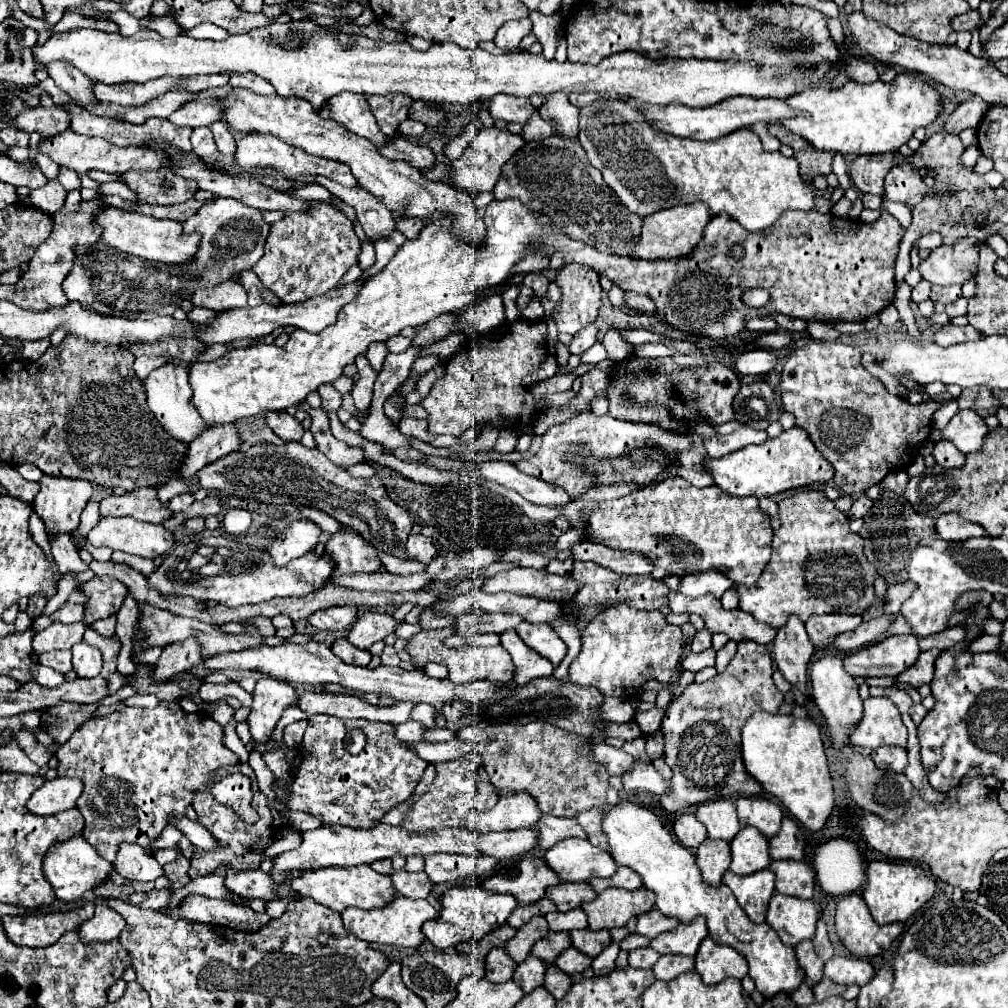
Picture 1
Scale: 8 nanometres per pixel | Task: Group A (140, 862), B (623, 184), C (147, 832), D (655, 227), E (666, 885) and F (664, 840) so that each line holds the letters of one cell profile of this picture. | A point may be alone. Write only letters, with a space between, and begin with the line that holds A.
A
B
C
D
E F

